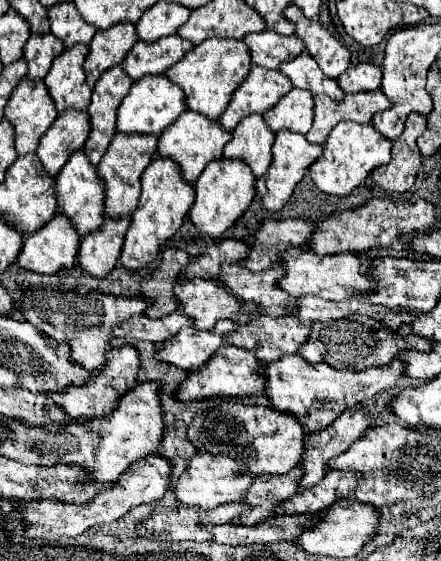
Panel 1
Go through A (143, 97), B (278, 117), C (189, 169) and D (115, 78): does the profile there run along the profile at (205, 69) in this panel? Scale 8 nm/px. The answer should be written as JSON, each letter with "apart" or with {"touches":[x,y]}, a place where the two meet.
{"A":{"touches":[180,89]},"B":"apart","C":{"touches":[202,114]},"D":"apart"}

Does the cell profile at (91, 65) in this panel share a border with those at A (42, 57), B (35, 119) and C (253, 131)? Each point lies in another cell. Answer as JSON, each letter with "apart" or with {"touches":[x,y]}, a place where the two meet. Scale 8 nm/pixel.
{"A":"apart","B":"apart","C":"apart"}

